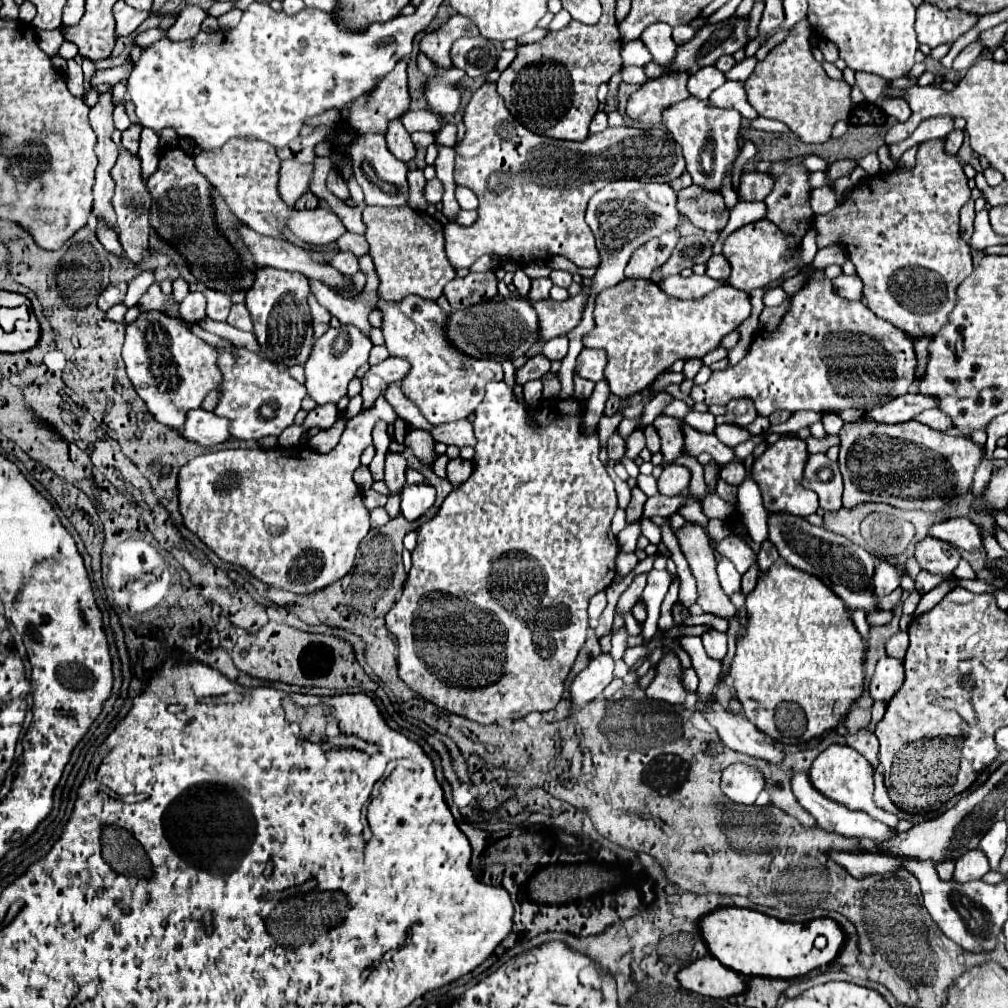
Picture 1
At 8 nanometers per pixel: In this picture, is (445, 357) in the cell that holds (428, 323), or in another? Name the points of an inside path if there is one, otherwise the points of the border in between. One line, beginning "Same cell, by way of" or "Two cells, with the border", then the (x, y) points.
Same cell, by way of (438, 341)

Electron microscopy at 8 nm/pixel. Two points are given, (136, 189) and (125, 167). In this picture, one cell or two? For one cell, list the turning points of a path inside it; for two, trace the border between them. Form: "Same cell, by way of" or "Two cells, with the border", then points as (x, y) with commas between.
Same cell, by way of (135, 176)

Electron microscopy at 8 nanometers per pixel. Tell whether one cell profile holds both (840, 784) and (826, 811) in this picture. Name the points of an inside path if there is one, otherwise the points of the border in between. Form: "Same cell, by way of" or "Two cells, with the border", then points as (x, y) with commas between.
Two cells, with the border (808, 773), (811, 785), (819, 793), (822, 793), (823, 797), (837, 802), (839, 805), (846, 806), (851, 811), (862, 811), (869, 815)

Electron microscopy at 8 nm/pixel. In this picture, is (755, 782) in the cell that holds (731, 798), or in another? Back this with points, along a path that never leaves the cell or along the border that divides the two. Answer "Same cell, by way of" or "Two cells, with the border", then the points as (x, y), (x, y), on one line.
Same cell, by way of (743, 790)

